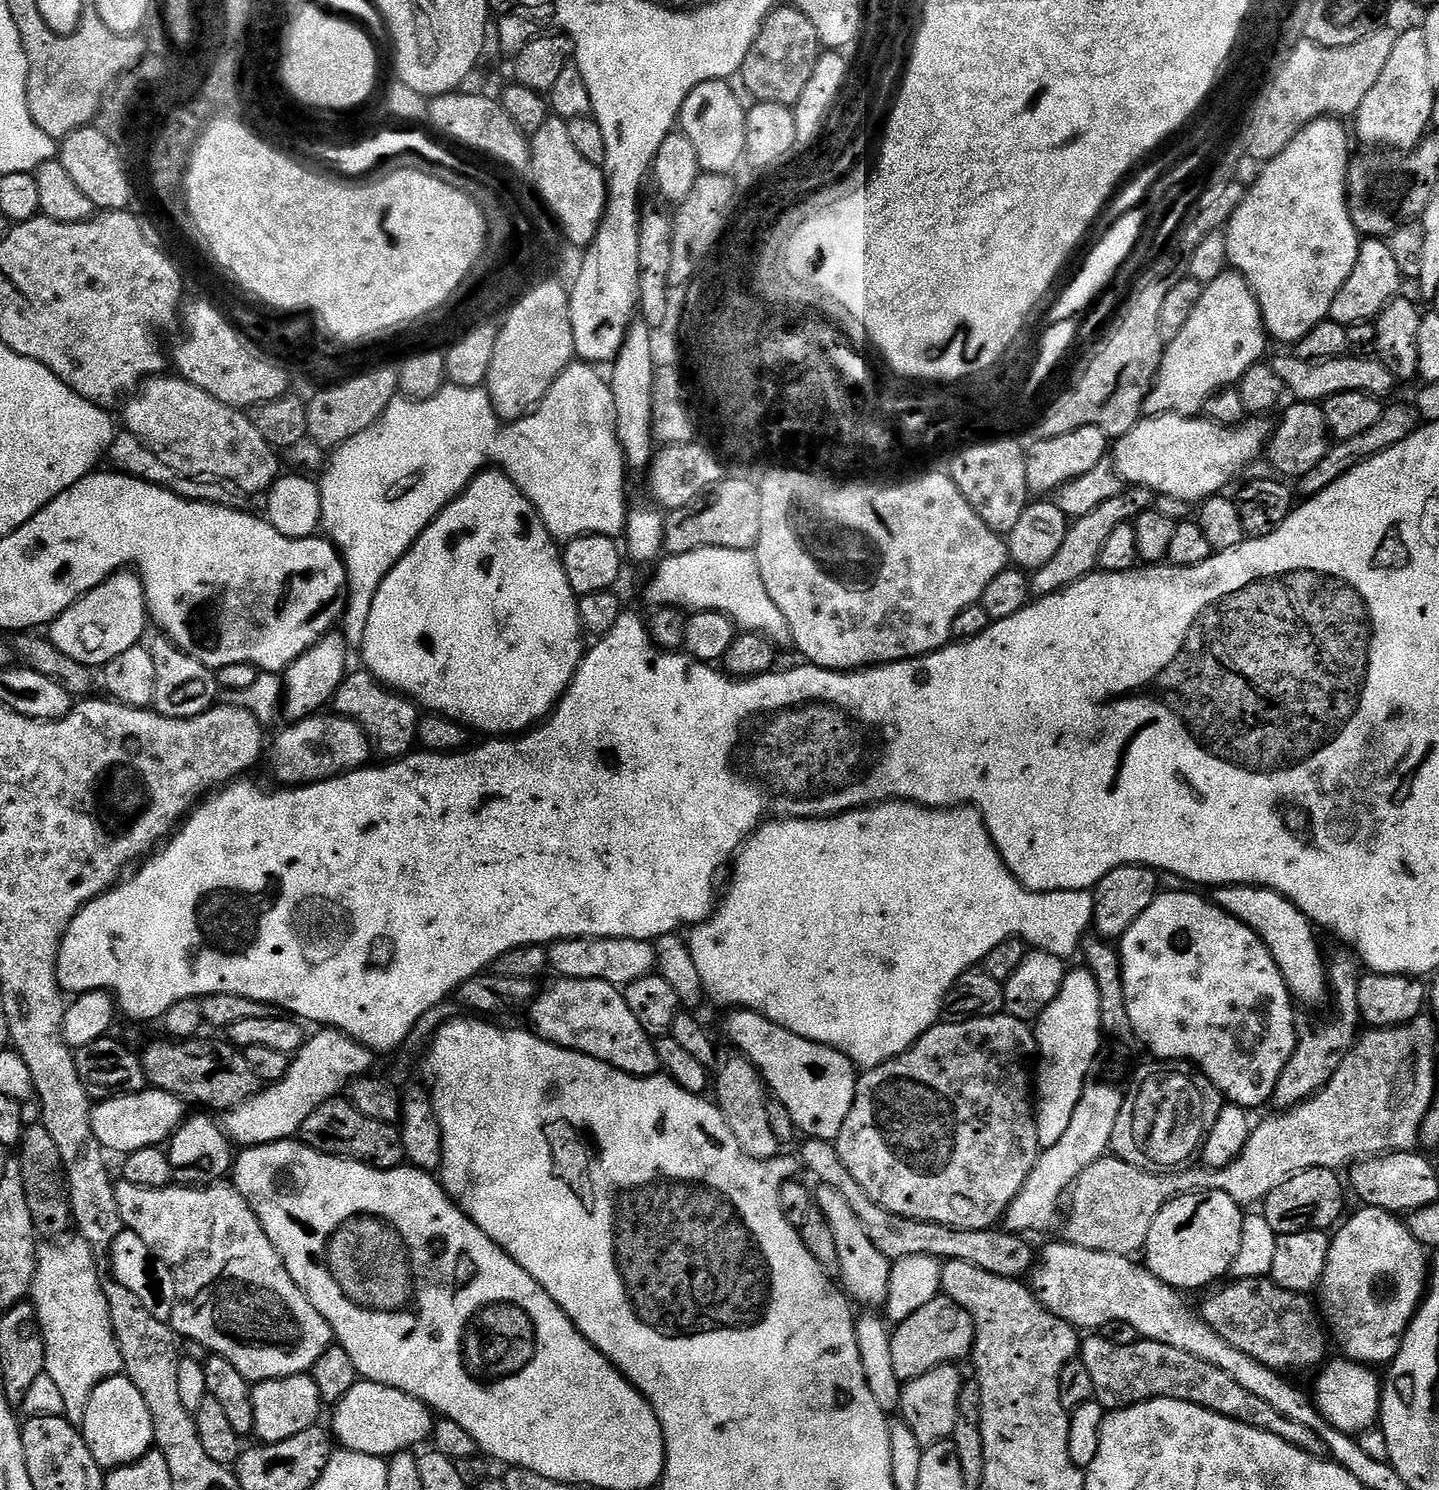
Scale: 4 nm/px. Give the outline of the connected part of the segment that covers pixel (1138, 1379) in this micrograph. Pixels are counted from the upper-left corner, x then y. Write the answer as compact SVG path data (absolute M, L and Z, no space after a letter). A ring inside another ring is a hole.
M1098 1334L1089 1336L1092 1337L1089 1340L1087 1337L1080 1345L1078 1359L1084 1363L1094 1382L1092 1394L1095 1403L1100 1403L1104 1410L1129 1408L1158 1398L1174 1398L1178 1402L1202 1406L1266 1434L1274 1434L1282 1438L1282 1442L1290 1442L1290 1446L1311 1456L1325 1455L1322 1438L1318 1438L1314 1430L1306 1430L1306 1426L1278 1414L1278 1410L1262 1402L1262 1398L1238 1386L1238 1382L1234 1382L1226 1370L1218 1370L1218 1366L1210 1366L1210 1362L1202 1362L1202 1358L1194 1358L1194 1354L1174 1350L1174 1346L1166 1346L1162 1342L1137 1338L1130 1346L1114 1346L1114 1342L1106 1342L1106 1338Z

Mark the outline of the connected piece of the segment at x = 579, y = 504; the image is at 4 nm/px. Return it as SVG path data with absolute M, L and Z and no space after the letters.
M573 362L568 365L567 368L564 369L563 374L559 376L555 380L554 383L550 386L550 390L546 395L544 395L544 399L540 401L538 407L529 412L526 416L521 416L519 420L514 420L511 422L505 422L497 416L496 411L494 410L494 406L492 405L492 400L488 396L487 391L483 387L479 388L458 388L455 386L446 386L440 391L438 394L434 394L428 400L414 400L411 401L407 398L397 398L390 402L390 406L386 406L386 410L381 414L378 419L371 424L366 430L362 430L362 434L358 434L354 438L350 438L346 441L345 444L341 444L339 448L335 449L331 453L332 461L328 464L328 469L324 472L324 477L319 477L318 483L320 485L320 497L322 498L322 514L320 515L320 522L325 532L327 539L331 540L333 544L336 545L336 551L340 553L340 557L344 560L344 567L348 569L348 590L346 593L346 603L344 606L344 615L343 619L347 620L356 620L359 621L361 625L366 622L370 622L370 606L374 606L374 594L378 594L378 586L382 586L382 582L386 578L386 574L390 574L390 570L396 565L397 562L401 560L402 557L406 555L406 553L410 550L410 546L414 543L417 538L422 534L422 530L426 530L426 526L430 526L430 522L433 518L438 515L444 507L449 504L449 502L454 499L456 496L459 496L461 492L464 491L464 487L474 479L475 476L479 476L481 472L485 471L489 466L495 466L497 469L503 471L505 476L509 476L511 480L519 486L522 491L524 491L524 496L526 498L530 498L530 502L539 510L540 517L544 519L544 525L548 527L548 533L552 535L553 540L557 542L567 541L569 538L575 538L577 536L586 536L589 534L595 534L598 536L611 536L613 538L619 537L625 531L626 528L626 507L624 508L624 472L626 473L626 461L624 458L624 451L622 450L622 446L620 445L620 440L616 437L616 411L614 410L614 398L612 397L612 390L607 379L604 380L599 376L596 372L597 369L593 367L591 363L588 362Z

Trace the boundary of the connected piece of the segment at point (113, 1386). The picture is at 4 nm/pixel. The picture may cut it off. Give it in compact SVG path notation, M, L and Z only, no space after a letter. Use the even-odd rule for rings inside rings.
M121 1374L103 1380L90 1394L82 1425L82 1435L94 1462L105 1470L133 1464L154 1448L154 1422L146 1406L146 1398L138 1394L138 1386Z

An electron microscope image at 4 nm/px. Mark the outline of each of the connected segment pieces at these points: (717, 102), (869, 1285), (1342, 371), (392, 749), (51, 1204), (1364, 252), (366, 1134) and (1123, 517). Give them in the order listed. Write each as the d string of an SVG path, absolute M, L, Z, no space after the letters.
M707 80L684 100L680 108L679 131L694 146L698 162L704 172L731 173L736 163L744 160L746 142L746 111L734 96L734 90L722 80Z
M820 1184L817 1189L814 1192L814 1204L830 1224L830 1231L834 1234L834 1246L838 1250L840 1267L838 1280L843 1291L857 1305L865 1304L863 1307L868 1310L879 1309L888 1293L892 1264L885 1256L878 1254L874 1242L870 1242L870 1238L867 1237L866 1230L862 1230L862 1224L858 1222L854 1210L850 1210L850 1206L847 1205L846 1198L842 1198L838 1190L830 1190L830 1186L825 1184Z
M1294 354L1288 356L1271 357L1270 363L1274 374L1282 378L1285 389L1292 392L1300 402L1323 402L1329 400L1334 394L1347 392L1364 392L1367 396L1384 398L1384 395L1397 387L1398 381L1375 358L1361 358L1354 355L1339 356L1329 360L1303 360Z
M352 670L345 675L330 701L331 707L336 707L333 709L339 715L347 716L348 719L360 724L368 735L368 741L373 749L384 748L385 761L391 762L409 755L417 743L416 728L420 724L421 709L409 697L395 690L389 690L371 672L359 671Z
M42 1122L25 1127L24 1139L18 1148L18 1159L22 1166L22 1178L26 1186L26 1202L30 1206L30 1218L37 1233L44 1238L60 1238L72 1224L72 1207L68 1201L68 1182L64 1178L64 1163L58 1150L58 1142L50 1138Z
M1384 238L1361 239L1358 262L1354 262L1354 270L1350 270L1350 278L1346 278L1342 290L1338 290L1338 298L1334 298L1330 306L1328 319L1345 326L1363 320L1375 321L1383 308L1401 295L1400 284L1402 277L1389 241Z
M346 1098L327 1100L318 1106L318 1110L314 1110L314 1114L302 1122L298 1139L301 1144L322 1154L357 1160L369 1168L398 1168L405 1163L400 1128L383 1124L374 1118L366 1118L366 1114L359 1112Z
M1128 486L1114 498L1106 498L1106 502L1102 502L1102 506L1096 507L1095 510L1090 510L1090 514L1072 520L1066 530L1066 538L1062 538L1062 546L1058 546L1054 558L1050 558L1046 566L1035 569L1031 573L1030 583L1033 597L1039 598L1048 596L1050 593L1063 592L1072 584L1077 584L1082 578L1091 576L1097 571L1102 545L1106 543L1109 534L1114 531L1114 526L1135 521L1137 516L1149 511L1153 504L1154 493L1151 488Z

